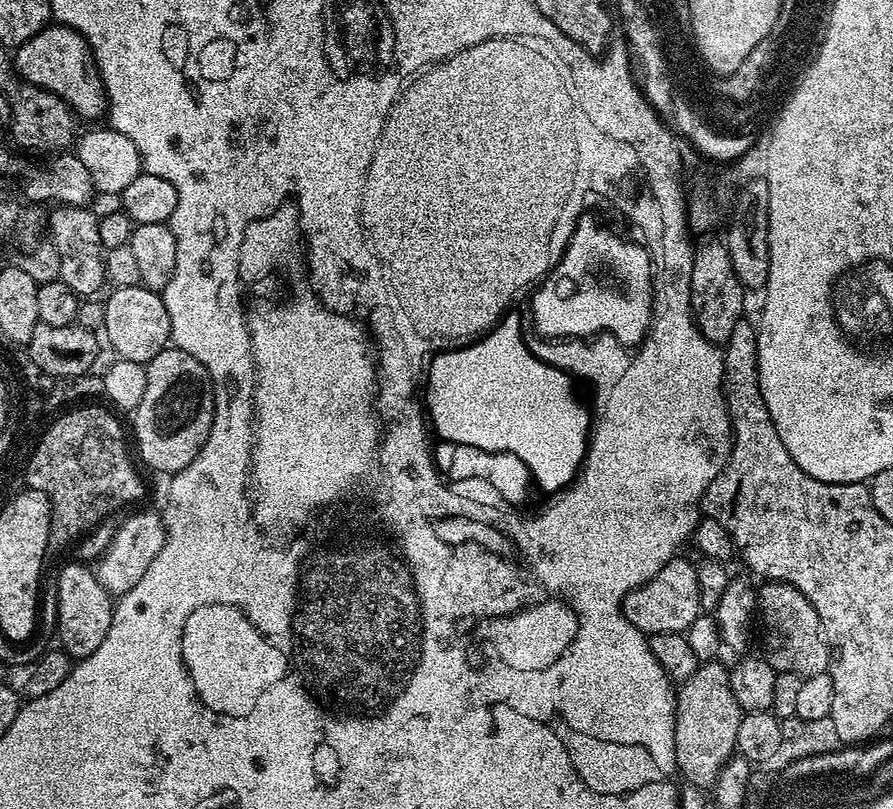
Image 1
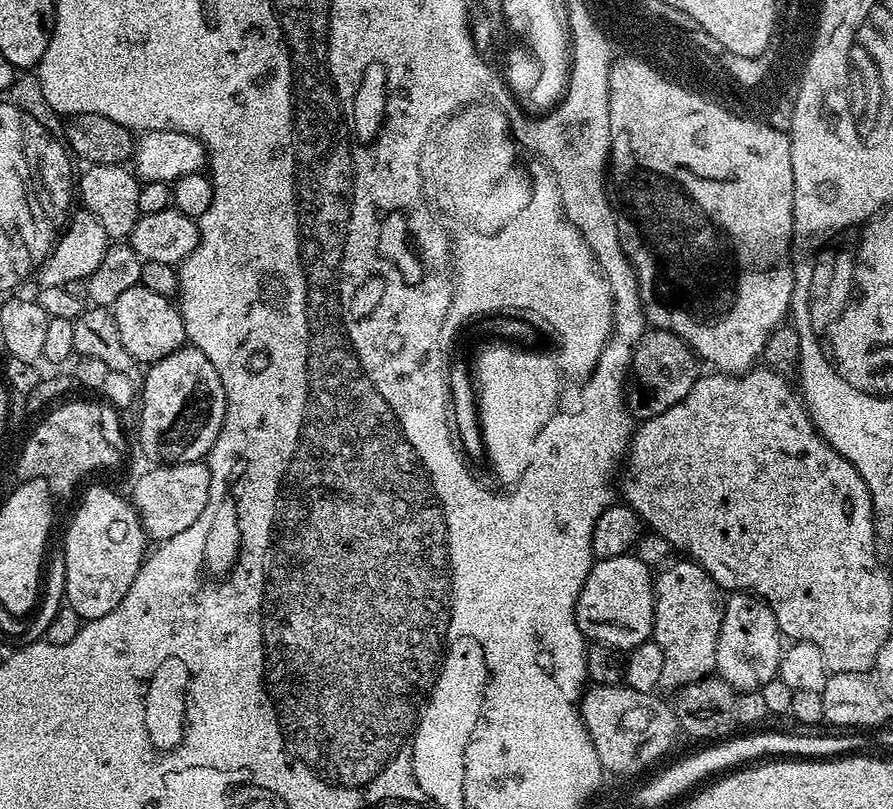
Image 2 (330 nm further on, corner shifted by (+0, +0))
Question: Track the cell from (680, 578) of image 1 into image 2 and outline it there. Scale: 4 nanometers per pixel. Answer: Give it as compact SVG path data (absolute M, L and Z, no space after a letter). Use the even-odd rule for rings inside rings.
M634 554L596 560L576 599L576 621L589 641L608 644L617 650L631 650L652 640L652 619L656 613L654 572Z

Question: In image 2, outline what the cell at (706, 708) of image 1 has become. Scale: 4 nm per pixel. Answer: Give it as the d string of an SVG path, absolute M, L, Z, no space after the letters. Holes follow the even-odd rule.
M680 558L684 560L673 559L667 566L659 569L658 575L654 580L654 587L656 589L656 613L652 619L652 640L656 641L658 646L662 648L662 678L660 679L660 688L663 691L675 693L677 690L685 688L687 684L693 684L698 680L702 680L713 675L716 666L716 651L718 650L718 640L720 638L720 621L722 615L722 597L718 591L716 584L710 578L708 571L697 564L695 560L691 558Z

